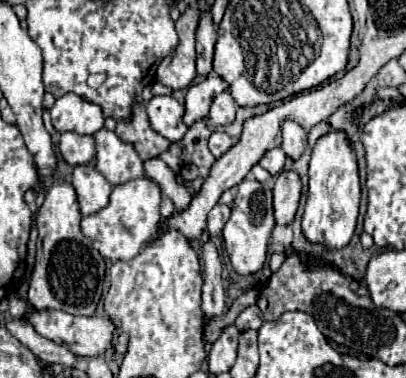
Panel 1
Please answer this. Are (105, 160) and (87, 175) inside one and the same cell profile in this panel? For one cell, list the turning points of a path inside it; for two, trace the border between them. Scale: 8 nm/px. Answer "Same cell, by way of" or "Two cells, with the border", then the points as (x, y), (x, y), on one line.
Two cells, with the border (93, 163), (98, 172), (113, 187)

